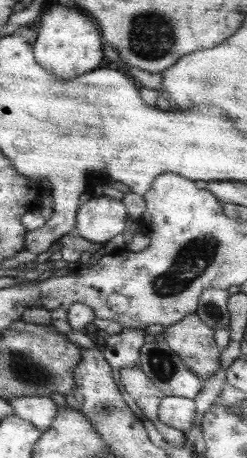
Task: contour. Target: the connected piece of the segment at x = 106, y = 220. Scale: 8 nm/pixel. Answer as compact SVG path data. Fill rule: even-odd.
M94 193L92 199L78 211L78 231L92 243L106 245L112 237L122 235L128 227L130 211L124 201Z

